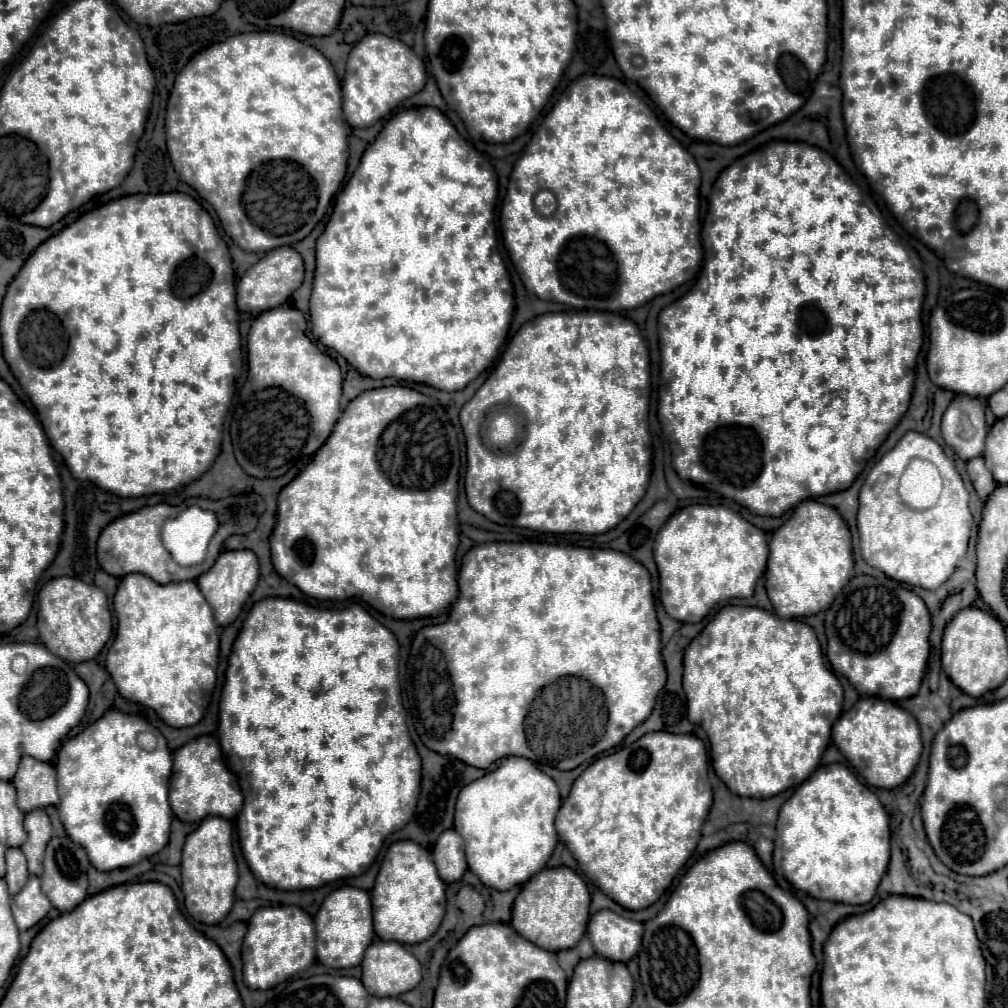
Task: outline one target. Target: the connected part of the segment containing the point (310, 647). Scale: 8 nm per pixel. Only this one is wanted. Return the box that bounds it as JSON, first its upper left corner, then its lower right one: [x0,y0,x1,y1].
[218,598,422,890]

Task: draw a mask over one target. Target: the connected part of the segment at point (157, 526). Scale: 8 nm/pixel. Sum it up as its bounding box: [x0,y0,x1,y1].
[98,504,220,584]

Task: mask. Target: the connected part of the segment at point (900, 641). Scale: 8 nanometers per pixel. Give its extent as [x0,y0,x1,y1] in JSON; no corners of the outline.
[826,574,930,702]

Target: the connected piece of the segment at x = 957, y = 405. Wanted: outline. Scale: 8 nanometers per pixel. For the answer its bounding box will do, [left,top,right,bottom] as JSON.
[942,396,988,458]

